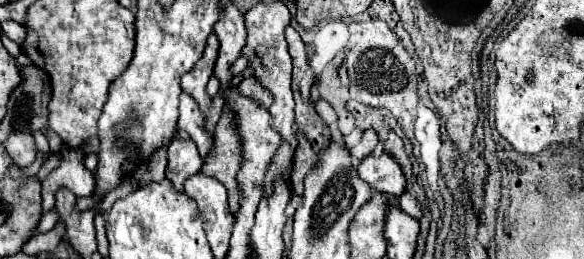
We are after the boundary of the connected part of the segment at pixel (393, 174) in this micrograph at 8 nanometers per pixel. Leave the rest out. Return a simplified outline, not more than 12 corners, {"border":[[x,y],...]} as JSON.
{"border":[[389,151],[367,155],[359,177],[375,191],[399,197],[407,185]]}

